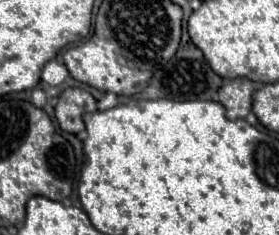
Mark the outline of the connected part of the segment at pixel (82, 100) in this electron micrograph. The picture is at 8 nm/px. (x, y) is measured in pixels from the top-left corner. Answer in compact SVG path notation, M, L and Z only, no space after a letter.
M68 87L56 103L56 119L60 127L68 133L78 135L84 131L84 121L82 115L88 111L96 111L96 99L78 87Z

